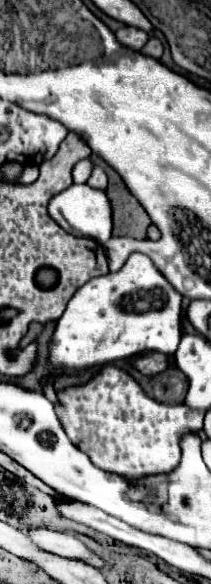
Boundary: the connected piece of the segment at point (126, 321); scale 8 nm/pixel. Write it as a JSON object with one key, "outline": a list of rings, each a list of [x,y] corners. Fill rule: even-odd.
{"outline":[[[133,253],[127,263],[105,277],[95,277],[87,281],[77,293],[71,297],[69,307],[59,319],[53,341],[49,345],[51,363],[67,369],[85,369],[95,365],[105,365],[119,359],[129,359],[143,351],[159,351],[165,355],[173,355],[181,341],[181,295],[175,291],[171,283],[155,269],[153,261],[143,253]]]}

